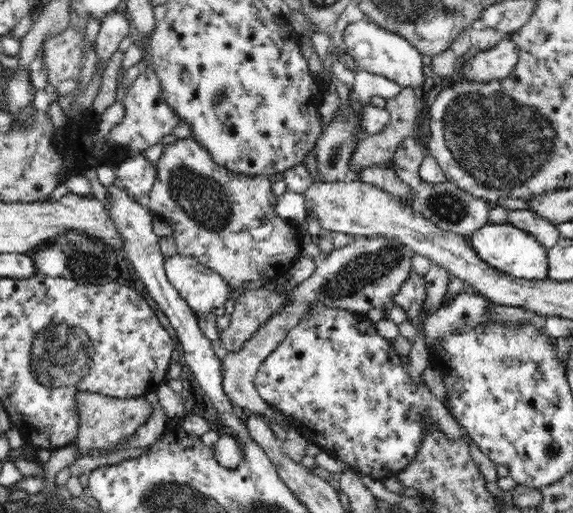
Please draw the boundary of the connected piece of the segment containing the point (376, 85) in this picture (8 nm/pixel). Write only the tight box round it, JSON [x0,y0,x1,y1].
[349,62,403,104]

